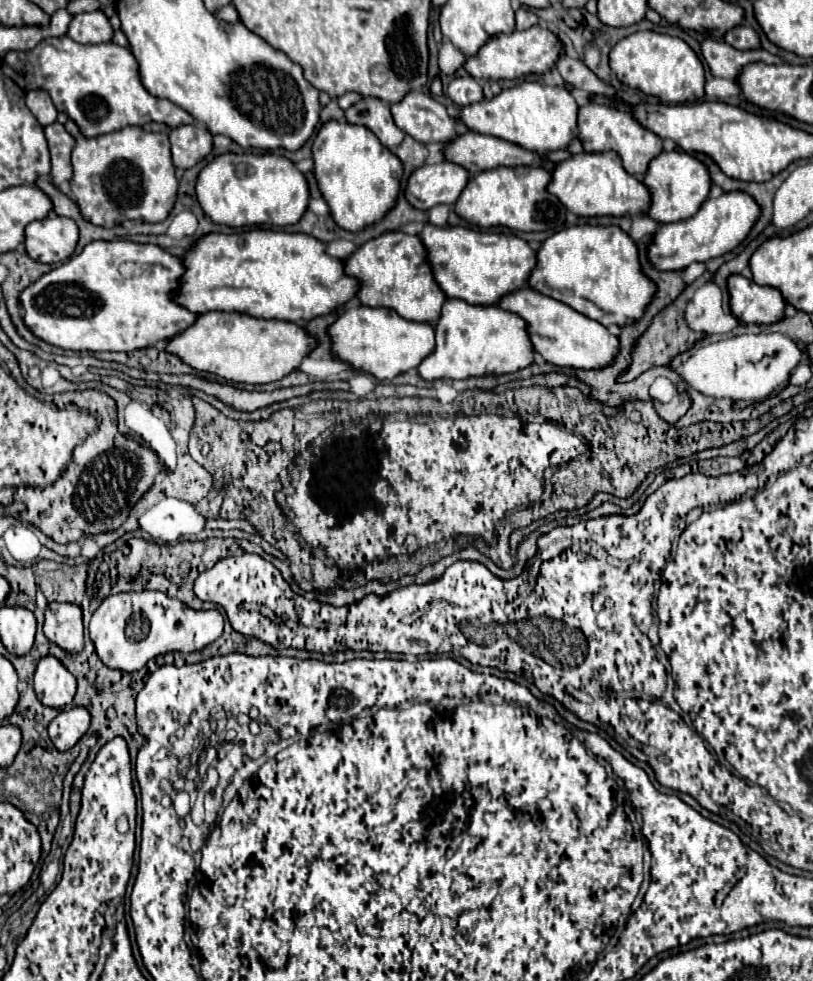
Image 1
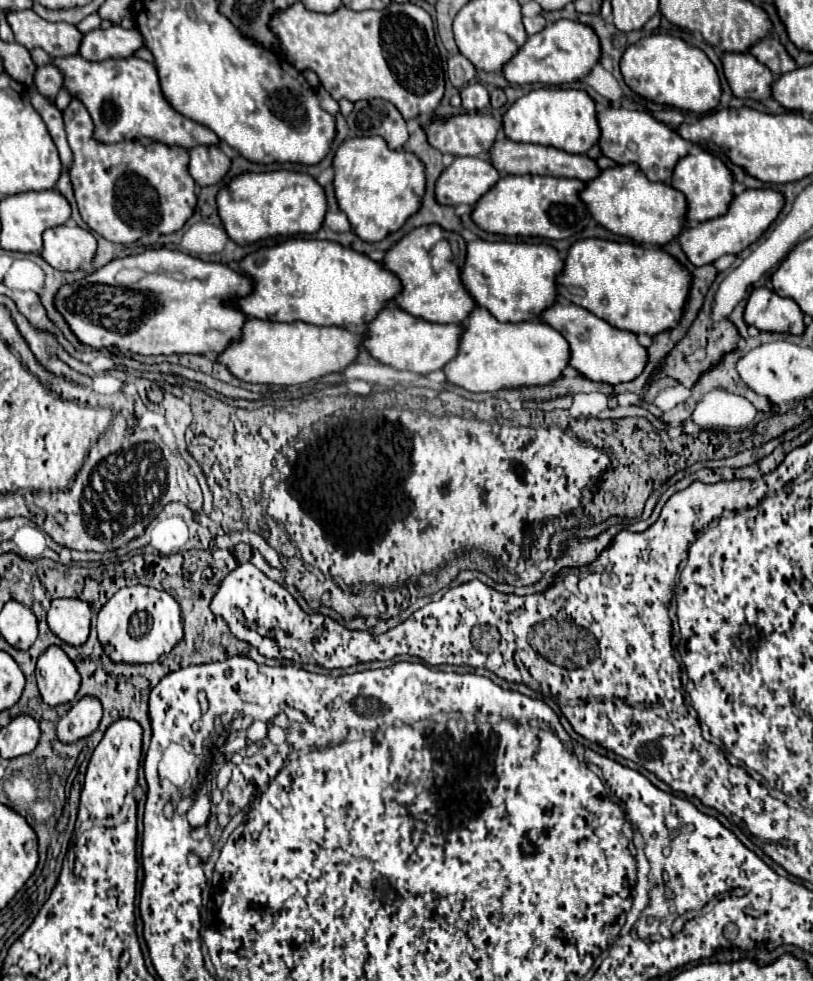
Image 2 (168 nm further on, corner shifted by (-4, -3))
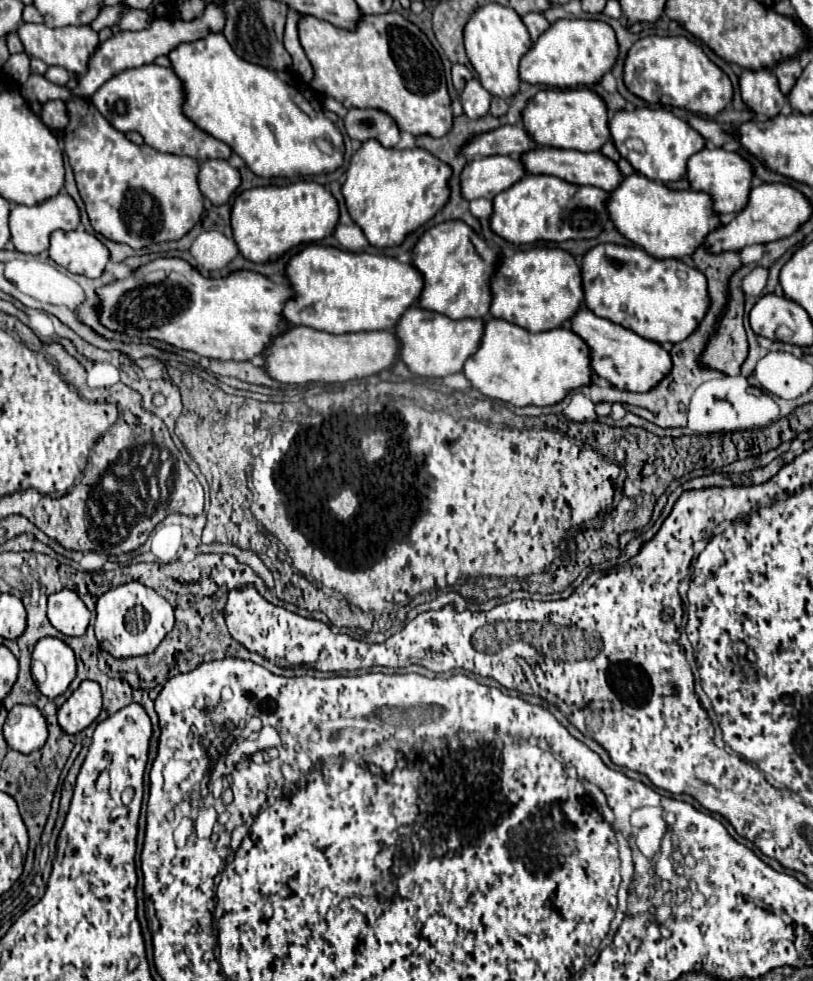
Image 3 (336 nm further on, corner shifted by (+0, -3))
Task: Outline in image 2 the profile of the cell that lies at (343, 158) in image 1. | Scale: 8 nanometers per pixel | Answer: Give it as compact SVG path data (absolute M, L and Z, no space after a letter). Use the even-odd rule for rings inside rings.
M381 137L345 139L333 159L335 195L341 211L347 215L355 235L367 243L383 241L389 233L399 231L405 219L421 207L425 195L425 165L417 155L393 151Z

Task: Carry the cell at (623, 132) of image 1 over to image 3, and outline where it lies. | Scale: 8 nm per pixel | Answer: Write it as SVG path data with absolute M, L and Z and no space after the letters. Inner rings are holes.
M643 107L635 111L617 111L609 119L609 133L619 155L627 159L637 173L645 175L647 179L663 181L663 183L679 181L685 175L687 159L693 153L701 151L705 145L703 137L697 131L693 131L687 121L675 117L667 109Z

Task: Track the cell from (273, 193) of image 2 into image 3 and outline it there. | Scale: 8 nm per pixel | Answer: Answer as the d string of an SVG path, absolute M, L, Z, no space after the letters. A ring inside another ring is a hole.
M297 181L289 185L265 185L241 191L231 207L231 229L239 253L255 263L283 255L285 251L325 239L333 233L339 219L335 197L319 183Z

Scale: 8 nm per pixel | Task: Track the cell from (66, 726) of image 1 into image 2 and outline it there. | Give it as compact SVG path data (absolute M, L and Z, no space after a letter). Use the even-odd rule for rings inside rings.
M85 697L79 699L57 723L57 737L63 743L73 743L77 739L83 739L91 735L101 721L103 707L97 697Z

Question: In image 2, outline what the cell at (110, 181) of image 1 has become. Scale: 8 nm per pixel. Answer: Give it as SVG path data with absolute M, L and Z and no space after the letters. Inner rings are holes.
M73 99L69 107L63 111L67 141L73 151L73 165L69 169L71 181L75 187L75 199L81 211L83 221L91 231L103 235L113 243L131 245L139 241L143 235L167 235L179 231L187 219L193 215L197 205L195 181L189 175L189 153L181 147L169 147L153 141L151 145L141 145L139 141L121 141L121 143L101 143L93 139L93 119L87 107Z

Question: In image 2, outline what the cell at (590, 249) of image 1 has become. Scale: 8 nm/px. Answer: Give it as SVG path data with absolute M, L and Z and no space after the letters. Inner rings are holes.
M581 239L571 245L565 259L565 271L557 281L559 295L579 307L585 307L593 315L605 319L617 329L631 331L635 335L657 335L677 327L681 311L685 311L685 295L689 295L689 271L667 251L657 247L645 247L635 243L615 243L605 239Z

